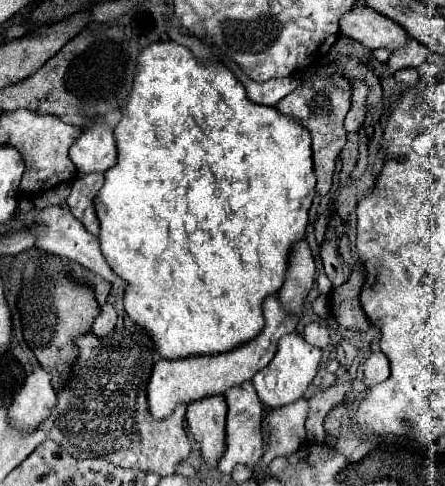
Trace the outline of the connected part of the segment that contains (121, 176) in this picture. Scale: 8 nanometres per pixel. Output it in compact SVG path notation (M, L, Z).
M156 42L144 48L138 56L134 88L122 108L122 120L118 122L114 136L118 144L118 164L106 172L106 182L94 204L100 220L102 254L110 268L128 284L124 292L124 308L130 320L148 332L154 350L166 360L222 354L234 350L238 344L254 340L264 328L264 300L282 288L292 246L306 238L308 210L316 194L310 134L300 128L294 118L280 114L276 108L248 100L242 82L226 66L202 62L186 46L176 42Z

